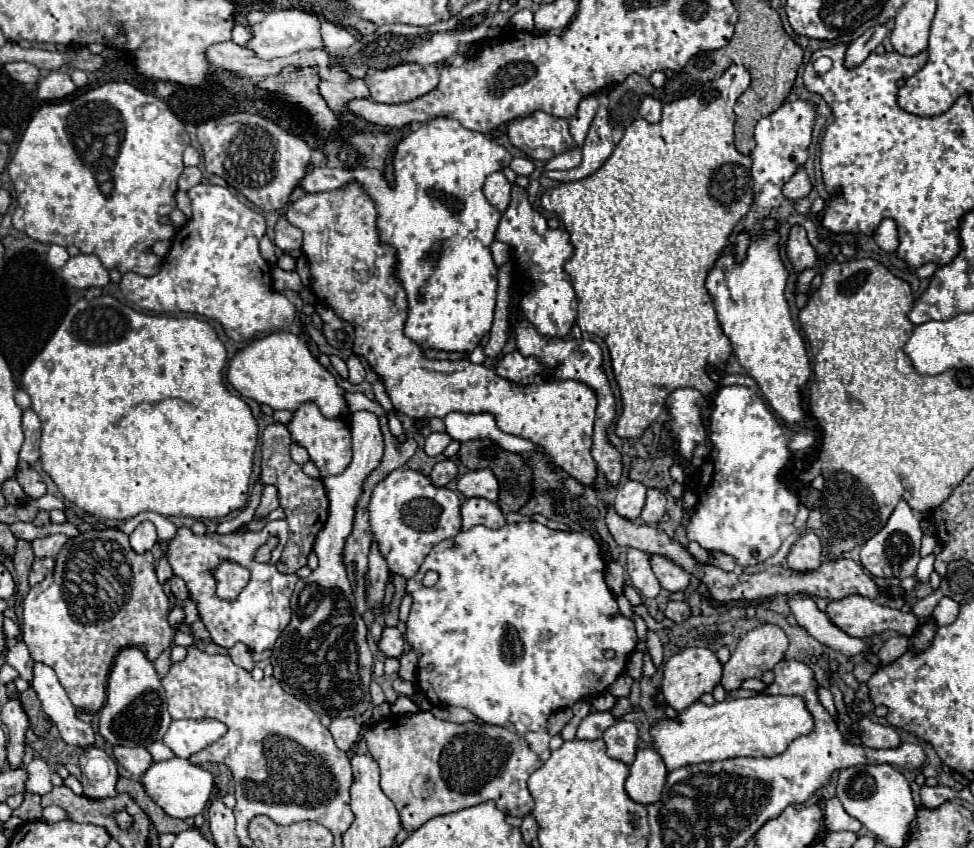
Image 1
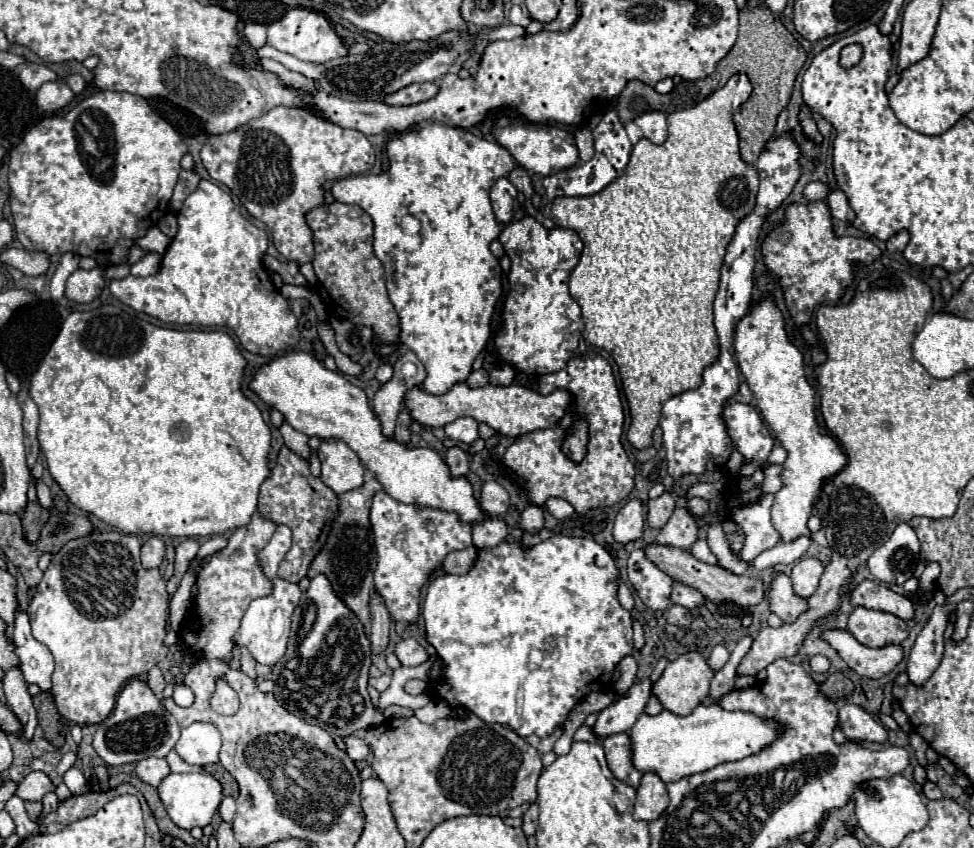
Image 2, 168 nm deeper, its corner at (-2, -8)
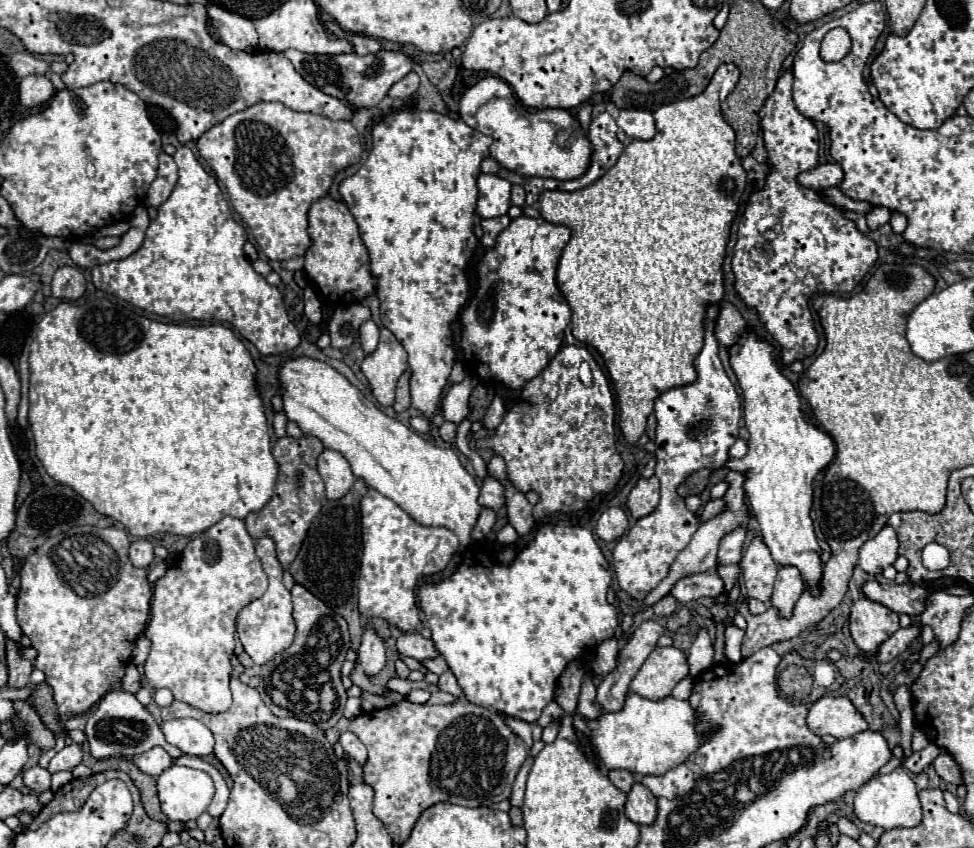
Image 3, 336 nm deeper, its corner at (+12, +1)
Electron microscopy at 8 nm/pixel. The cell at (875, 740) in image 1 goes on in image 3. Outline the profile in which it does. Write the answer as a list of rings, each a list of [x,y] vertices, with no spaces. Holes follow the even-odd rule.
[[[825,695],[815,701],[807,713],[807,727],[817,735],[833,735],[835,739],[853,737],[869,729],[863,715],[847,697]]]

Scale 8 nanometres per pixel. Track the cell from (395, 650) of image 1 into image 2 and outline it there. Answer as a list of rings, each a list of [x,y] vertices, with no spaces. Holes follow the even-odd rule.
[[[403,638],[395,646],[395,656],[403,666],[419,666],[427,660],[425,648],[415,638]]]

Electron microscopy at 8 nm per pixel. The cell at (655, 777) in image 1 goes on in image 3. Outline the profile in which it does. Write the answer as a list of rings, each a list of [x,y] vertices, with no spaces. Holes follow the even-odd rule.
[[[635,783],[633,789],[627,795],[625,815],[635,825],[653,825],[653,821],[657,817],[657,799],[655,799],[655,795],[647,787],[643,787],[641,783]]]

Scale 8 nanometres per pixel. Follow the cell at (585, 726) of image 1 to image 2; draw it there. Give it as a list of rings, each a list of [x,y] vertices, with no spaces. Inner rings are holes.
[[[643,680],[641,684],[635,684],[629,688],[625,698],[619,698],[617,704],[607,706],[605,710],[599,712],[599,718],[593,726],[595,738],[603,740],[611,734],[619,732],[629,732],[639,714],[643,714],[647,698],[651,694],[651,682]]]

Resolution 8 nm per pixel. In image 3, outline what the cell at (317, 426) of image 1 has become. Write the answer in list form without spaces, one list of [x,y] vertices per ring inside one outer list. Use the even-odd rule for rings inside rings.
[[[325,449],[317,459],[317,469],[323,477],[327,499],[341,499],[355,483],[355,475],[347,459],[337,451]]]

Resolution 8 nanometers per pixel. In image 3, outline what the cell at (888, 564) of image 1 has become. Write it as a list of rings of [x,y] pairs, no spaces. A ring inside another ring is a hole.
[[[883,527],[873,539],[859,549],[859,567],[869,575],[879,575],[897,559],[897,535],[891,527]]]

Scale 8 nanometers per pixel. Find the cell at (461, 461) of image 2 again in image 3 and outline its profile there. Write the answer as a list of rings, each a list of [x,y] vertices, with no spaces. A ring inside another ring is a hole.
[[[445,421],[441,427],[439,427],[439,433],[441,433],[441,439],[443,441],[447,441],[447,443],[451,443],[453,439],[455,439],[455,435],[457,435],[457,423],[451,423],[451,421]]]

